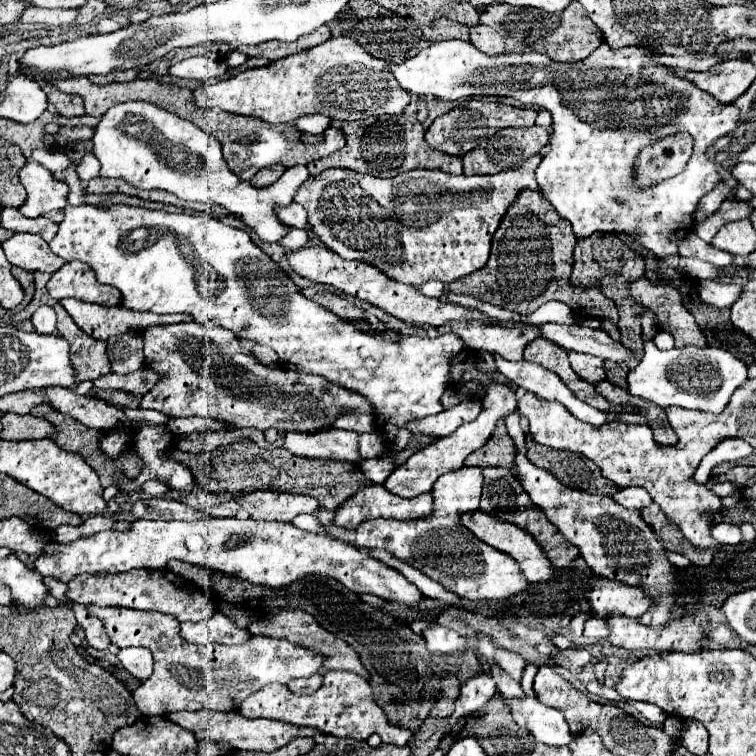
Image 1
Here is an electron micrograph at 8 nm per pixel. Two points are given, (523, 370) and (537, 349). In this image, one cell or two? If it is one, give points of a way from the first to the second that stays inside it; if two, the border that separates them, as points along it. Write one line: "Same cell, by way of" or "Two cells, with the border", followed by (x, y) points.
Two cells, with the border (523, 358), (557, 374), (560, 380), (580, 400), (586, 401), (586, 404), (594, 408)

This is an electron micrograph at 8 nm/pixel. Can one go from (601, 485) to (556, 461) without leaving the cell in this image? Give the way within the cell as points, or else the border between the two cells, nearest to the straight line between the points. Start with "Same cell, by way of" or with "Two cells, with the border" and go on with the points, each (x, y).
Same cell, by way of (578, 469)

